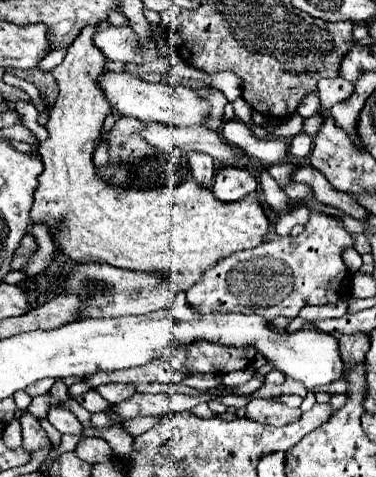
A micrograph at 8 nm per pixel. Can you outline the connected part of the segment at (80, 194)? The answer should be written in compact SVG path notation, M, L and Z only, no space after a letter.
M85 27L67 49L63 63L53 69L53 77L59 85L59 95L49 111L51 119L45 125L49 137L45 139L45 145L39 145L39 155L45 157L45 169L37 177L39 185L35 189L31 221L47 225L59 251L63 251L73 261L93 259L105 261L113 267L163 273L179 289L187 291L201 279L203 271L209 265L221 261L227 255L233 255L235 251L253 249L263 243L263 237L269 231L269 221L261 209L257 193L251 193L237 203L221 203L211 195L209 189L199 187L195 181L185 181L175 187L119 189L101 179L93 165L93 151L97 147L97 139L101 137L103 121L111 113L111 105L95 83L95 77L105 73L105 57L93 45L93 33L95 27Z

